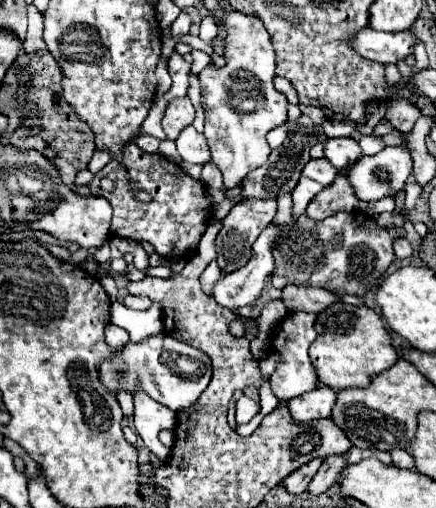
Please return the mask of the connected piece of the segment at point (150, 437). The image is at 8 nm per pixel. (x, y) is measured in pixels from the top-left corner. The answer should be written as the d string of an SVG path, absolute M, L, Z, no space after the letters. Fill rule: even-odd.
M141 391L135 393L135 431L141 435L149 451L163 463L169 459L171 447L165 447L157 439L157 433L161 429L175 429L175 425L177 425L177 413L165 409L165 405L159 405L151 397L145 397L145 393Z

